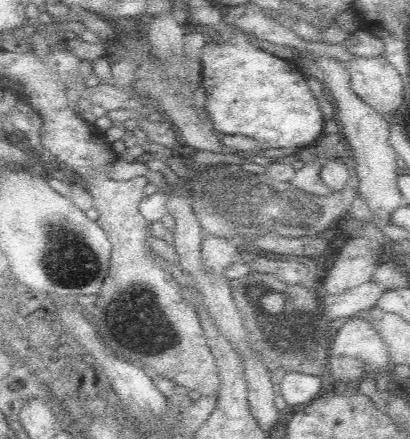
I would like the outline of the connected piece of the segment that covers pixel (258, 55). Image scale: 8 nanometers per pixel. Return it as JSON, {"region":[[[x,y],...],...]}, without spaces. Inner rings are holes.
{"region":[[[234,28],[230,34],[223,37],[218,33],[218,41],[205,43],[200,50],[200,83],[206,92],[204,107],[208,112],[206,121],[217,132],[223,134],[240,134],[253,138],[259,143],[263,150],[268,148],[287,148],[294,146],[309,147],[314,140],[322,135],[325,119],[319,105],[317,97],[313,95],[304,78],[305,73],[297,65],[295,59],[289,60],[277,57],[272,53],[267,53],[260,47],[251,43],[247,32]]]}

